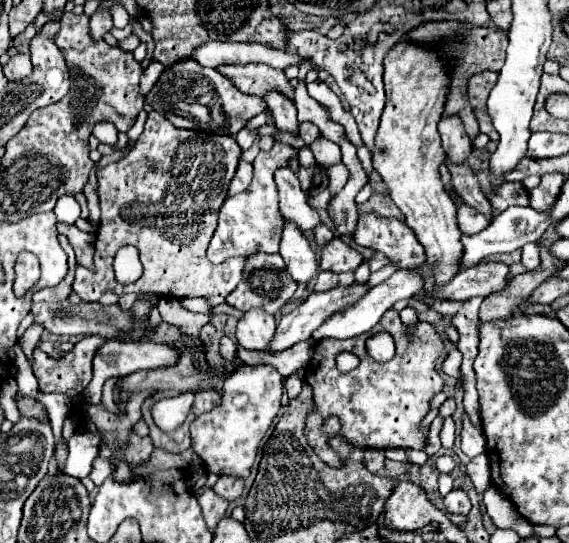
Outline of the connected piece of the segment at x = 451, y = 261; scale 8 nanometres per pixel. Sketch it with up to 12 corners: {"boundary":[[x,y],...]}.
{"boundary":[[408,42],[384,56],[374,170],[438,266],[460,272],[438,168],[448,70]]}

